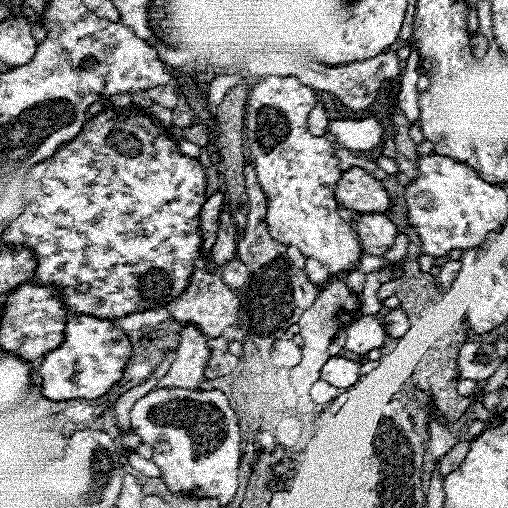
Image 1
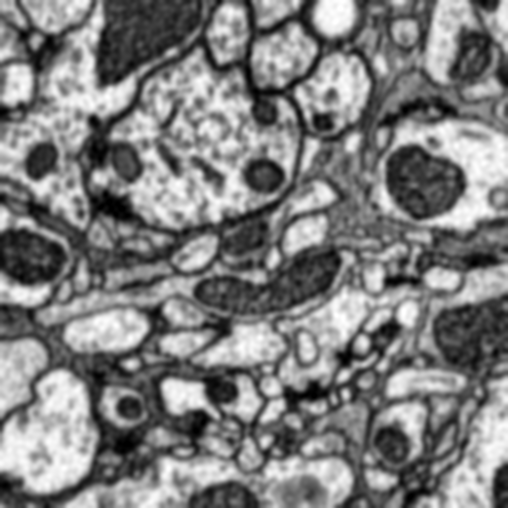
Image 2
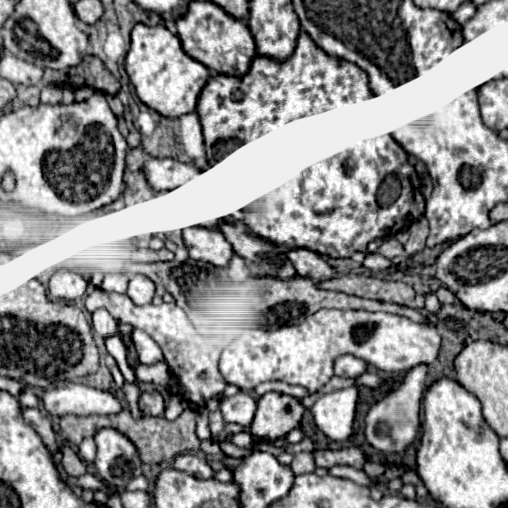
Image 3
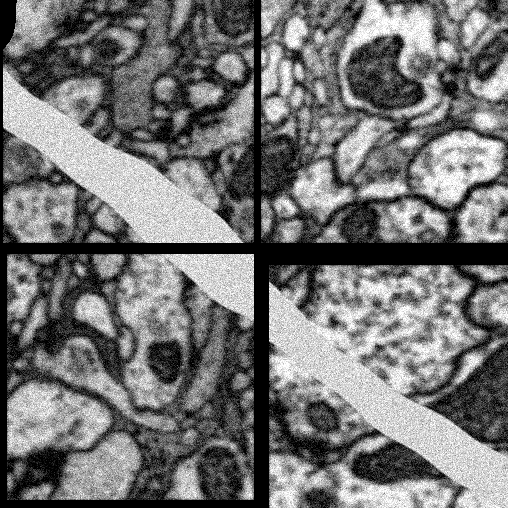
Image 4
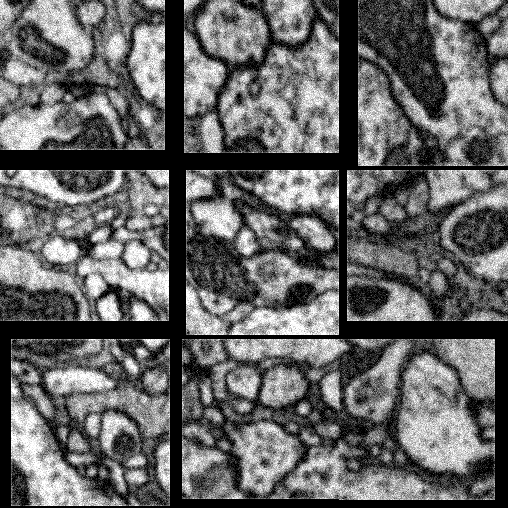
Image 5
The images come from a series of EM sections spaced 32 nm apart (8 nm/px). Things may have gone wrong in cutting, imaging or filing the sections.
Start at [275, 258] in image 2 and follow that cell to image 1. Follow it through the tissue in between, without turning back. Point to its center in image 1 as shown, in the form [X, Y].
[234, 273]

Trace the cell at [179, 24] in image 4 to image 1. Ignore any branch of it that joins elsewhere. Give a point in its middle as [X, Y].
[441, 441]

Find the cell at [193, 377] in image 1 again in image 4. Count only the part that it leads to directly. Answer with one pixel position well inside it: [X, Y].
[351, 150]

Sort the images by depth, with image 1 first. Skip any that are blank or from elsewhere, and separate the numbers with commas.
1, 4, 5, 3, 2

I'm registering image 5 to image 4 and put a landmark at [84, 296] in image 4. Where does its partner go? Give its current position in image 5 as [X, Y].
[329, 401]

